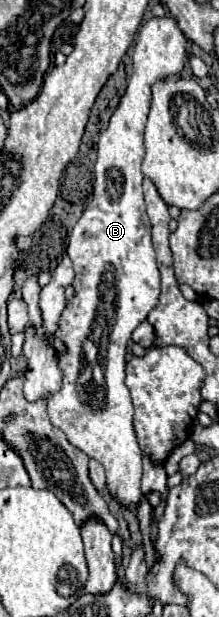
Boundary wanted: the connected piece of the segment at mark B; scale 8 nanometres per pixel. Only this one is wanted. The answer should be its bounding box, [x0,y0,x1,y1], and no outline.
[49,16,187,506]

